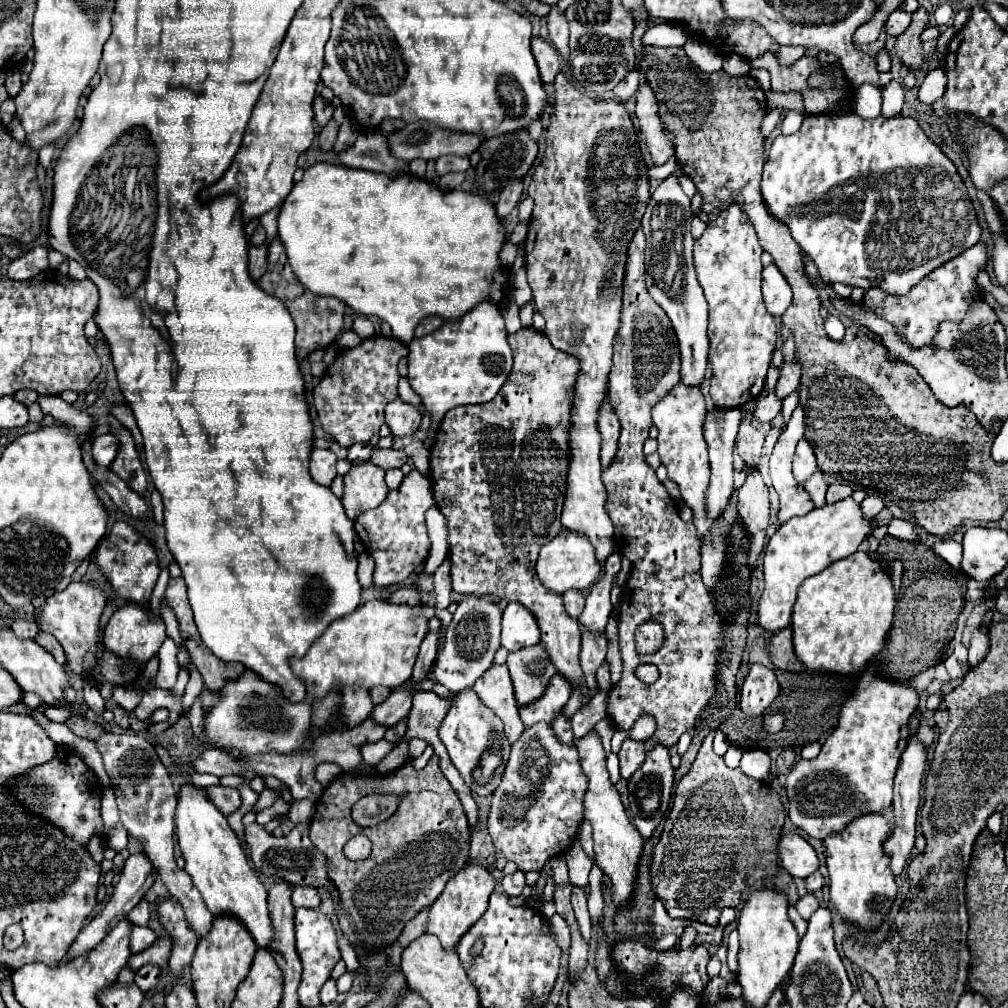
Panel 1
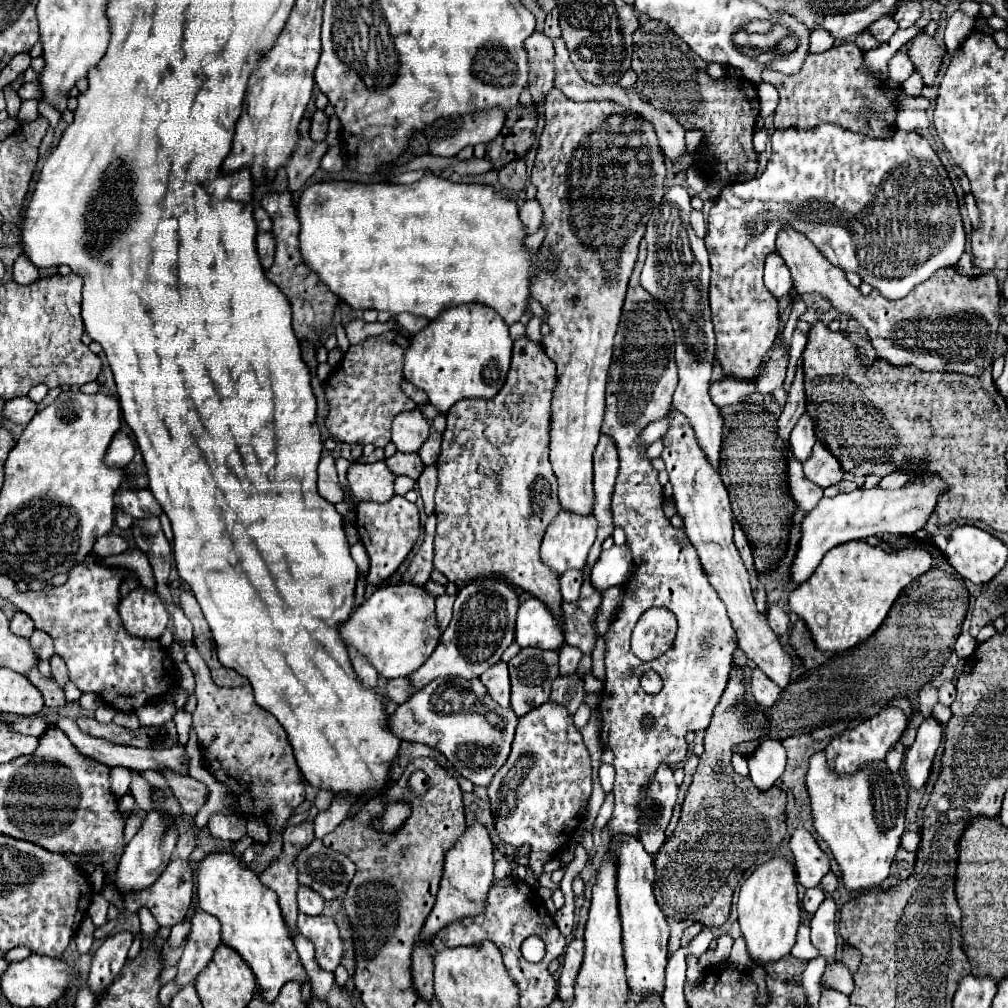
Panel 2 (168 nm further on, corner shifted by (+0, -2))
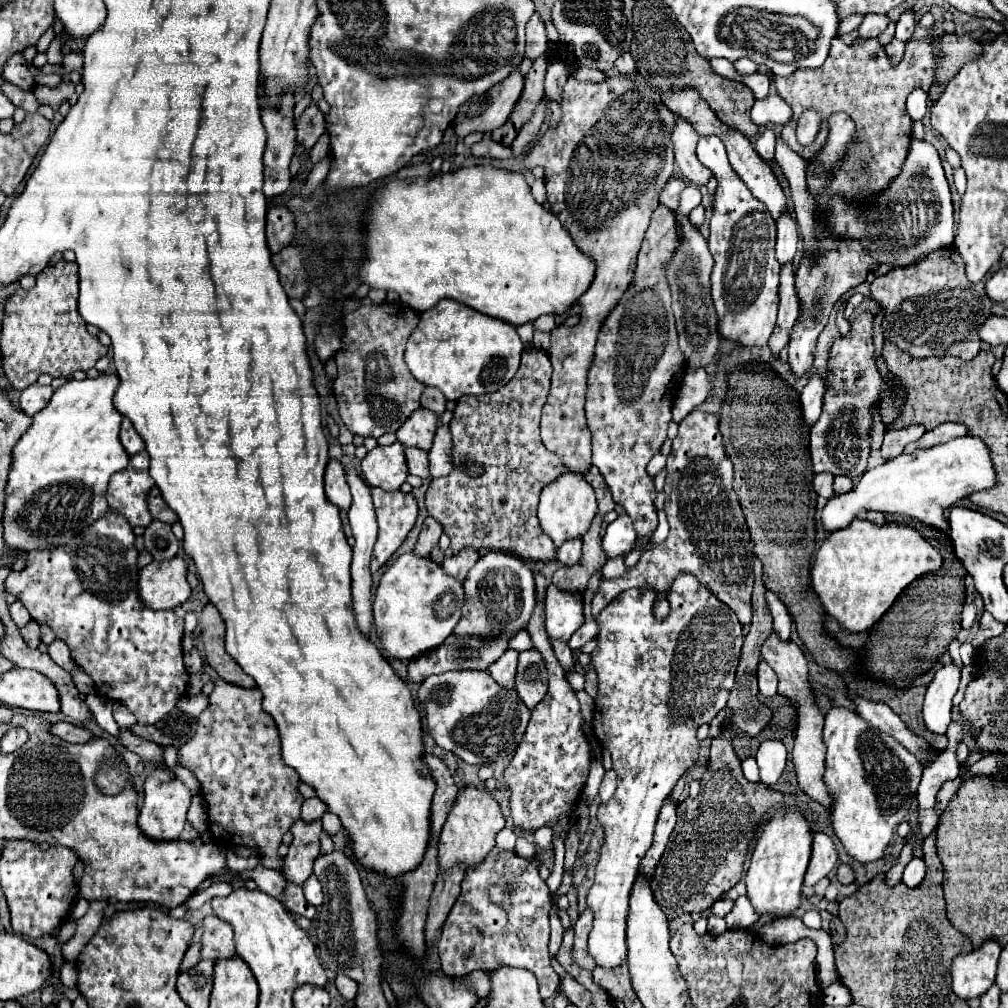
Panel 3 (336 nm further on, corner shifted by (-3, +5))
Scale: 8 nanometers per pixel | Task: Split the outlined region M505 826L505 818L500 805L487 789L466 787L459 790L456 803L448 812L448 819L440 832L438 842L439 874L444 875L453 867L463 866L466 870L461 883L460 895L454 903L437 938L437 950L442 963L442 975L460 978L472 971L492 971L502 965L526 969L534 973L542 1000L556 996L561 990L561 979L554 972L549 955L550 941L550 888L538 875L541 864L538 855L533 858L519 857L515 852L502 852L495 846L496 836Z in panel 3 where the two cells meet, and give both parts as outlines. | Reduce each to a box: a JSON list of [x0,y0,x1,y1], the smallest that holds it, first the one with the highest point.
[[439,786,504,875],[437,846,561,1000]]

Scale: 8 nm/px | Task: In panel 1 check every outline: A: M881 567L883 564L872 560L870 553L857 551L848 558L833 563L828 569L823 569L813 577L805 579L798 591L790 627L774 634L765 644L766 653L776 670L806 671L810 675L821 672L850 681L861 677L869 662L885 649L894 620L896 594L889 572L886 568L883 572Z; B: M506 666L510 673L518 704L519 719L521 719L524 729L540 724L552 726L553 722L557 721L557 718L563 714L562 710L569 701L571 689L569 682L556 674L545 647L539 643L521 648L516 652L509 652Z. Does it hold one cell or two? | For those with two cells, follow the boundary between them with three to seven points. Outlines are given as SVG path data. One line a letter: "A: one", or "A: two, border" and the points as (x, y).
A: two, border (790, 626), (793, 653), (804, 670)
B: two, border (555, 672), (539, 697), (533, 698), (518, 707)

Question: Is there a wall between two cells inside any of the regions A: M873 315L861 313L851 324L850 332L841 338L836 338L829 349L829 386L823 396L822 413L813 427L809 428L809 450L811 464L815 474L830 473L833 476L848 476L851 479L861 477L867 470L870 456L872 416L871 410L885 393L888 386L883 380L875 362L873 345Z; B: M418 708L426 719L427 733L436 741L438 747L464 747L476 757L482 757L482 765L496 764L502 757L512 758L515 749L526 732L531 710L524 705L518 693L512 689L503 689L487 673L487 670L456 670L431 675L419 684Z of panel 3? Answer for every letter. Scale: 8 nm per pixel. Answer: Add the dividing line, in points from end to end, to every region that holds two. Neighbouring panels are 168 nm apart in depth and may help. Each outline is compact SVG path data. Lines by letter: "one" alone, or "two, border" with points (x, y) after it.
A: one
B: one

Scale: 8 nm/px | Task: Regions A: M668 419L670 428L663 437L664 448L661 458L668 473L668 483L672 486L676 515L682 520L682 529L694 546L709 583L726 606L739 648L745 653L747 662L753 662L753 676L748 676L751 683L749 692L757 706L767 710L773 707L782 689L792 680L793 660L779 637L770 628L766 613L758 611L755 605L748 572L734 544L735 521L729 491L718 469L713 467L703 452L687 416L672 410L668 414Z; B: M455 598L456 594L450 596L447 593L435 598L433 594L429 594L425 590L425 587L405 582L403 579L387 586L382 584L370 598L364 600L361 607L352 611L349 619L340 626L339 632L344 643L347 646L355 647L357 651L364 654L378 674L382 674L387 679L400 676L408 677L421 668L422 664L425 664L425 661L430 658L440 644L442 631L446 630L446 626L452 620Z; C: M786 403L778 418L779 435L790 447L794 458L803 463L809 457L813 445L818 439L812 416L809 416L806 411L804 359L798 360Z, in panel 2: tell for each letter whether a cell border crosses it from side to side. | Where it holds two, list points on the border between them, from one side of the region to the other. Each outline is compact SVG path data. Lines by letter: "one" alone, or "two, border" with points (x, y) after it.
A: two, border (753, 667), (756, 666), (761, 669), (781, 689)
B: two, border (436, 598), (435, 612), (441, 631)
C: two, border (806, 411), (796, 420), (790, 430), (788, 444)

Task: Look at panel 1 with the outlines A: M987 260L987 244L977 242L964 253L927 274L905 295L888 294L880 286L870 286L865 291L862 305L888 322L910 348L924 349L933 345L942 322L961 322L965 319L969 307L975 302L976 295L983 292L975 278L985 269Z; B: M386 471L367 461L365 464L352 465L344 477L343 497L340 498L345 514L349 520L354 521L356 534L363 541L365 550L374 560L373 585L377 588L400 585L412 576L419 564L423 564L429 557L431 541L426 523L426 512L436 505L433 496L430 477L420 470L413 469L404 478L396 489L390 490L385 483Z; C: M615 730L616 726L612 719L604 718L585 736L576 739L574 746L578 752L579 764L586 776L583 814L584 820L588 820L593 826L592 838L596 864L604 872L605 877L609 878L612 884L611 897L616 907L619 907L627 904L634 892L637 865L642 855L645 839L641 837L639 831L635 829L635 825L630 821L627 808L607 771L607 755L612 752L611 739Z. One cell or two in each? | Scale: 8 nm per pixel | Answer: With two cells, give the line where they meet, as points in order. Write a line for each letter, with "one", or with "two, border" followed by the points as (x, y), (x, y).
A: one
B: two, border (390, 490), (378, 505), (361, 513), (355, 521)
C: two, border (596, 727), (595, 729), (600, 737), (602, 747), (607, 754)

